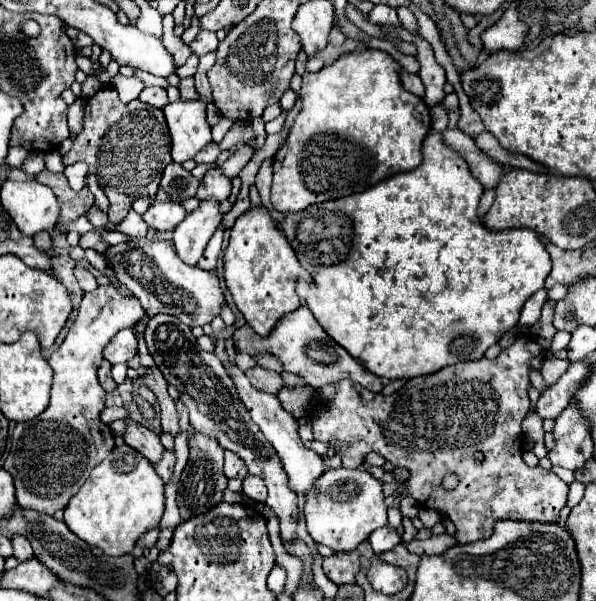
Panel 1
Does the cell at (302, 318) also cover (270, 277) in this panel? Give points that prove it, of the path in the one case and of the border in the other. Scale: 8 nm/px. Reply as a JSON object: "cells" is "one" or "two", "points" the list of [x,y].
{"cells":"two","points":[[246,324],[249,324],[256,334],[263,337],[269,336],[286,314],[295,312],[304,304]]}

